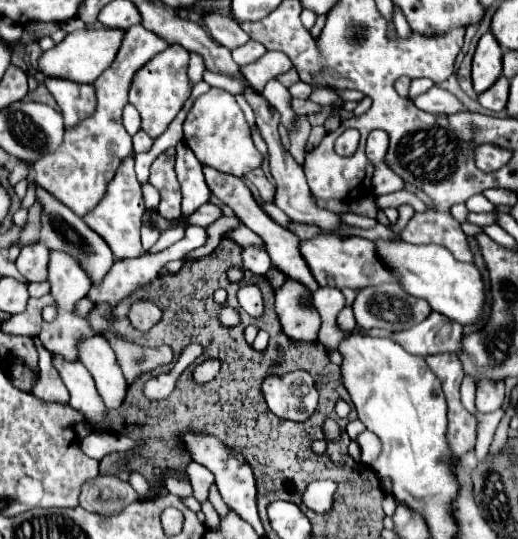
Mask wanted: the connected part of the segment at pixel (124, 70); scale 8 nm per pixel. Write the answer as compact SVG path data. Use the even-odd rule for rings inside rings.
M141 24L125 30L117 58L113 60L111 68L107 68L93 84L97 90L95 114L85 118L79 126L65 130L65 138L59 150L47 154L45 158L33 164L35 182L43 186L49 194L53 194L59 202L69 206L77 216L83 216L87 214L87 210L95 208L95 202L99 202L99 198L103 198L105 194L107 182L115 176L119 162L131 156L131 136L123 126L121 112L123 106L129 102L127 98L133 76L167 46L169 46L167 42L161 42L159 36L151 34Z

